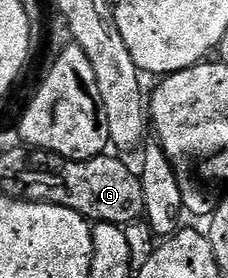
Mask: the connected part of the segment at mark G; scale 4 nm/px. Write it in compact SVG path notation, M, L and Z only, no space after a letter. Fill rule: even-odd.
M101 153L92 159L67 161L60 182L42 182L31 190L29 197L36 202L60 205L93 223L114 224L120 227L139 221L145 212L145 199L139 175L121 157Z

